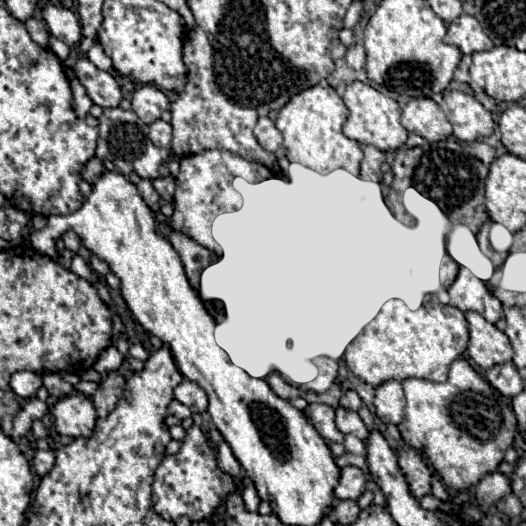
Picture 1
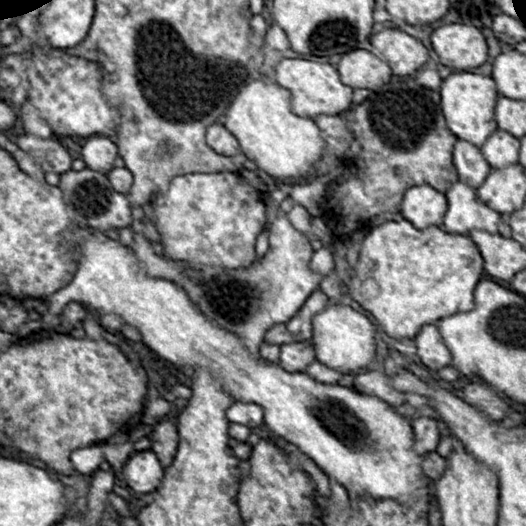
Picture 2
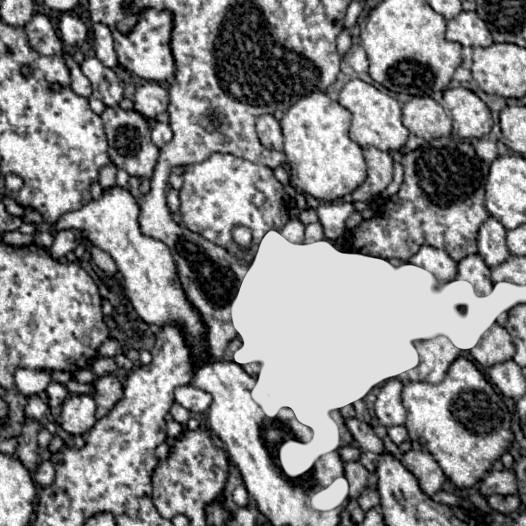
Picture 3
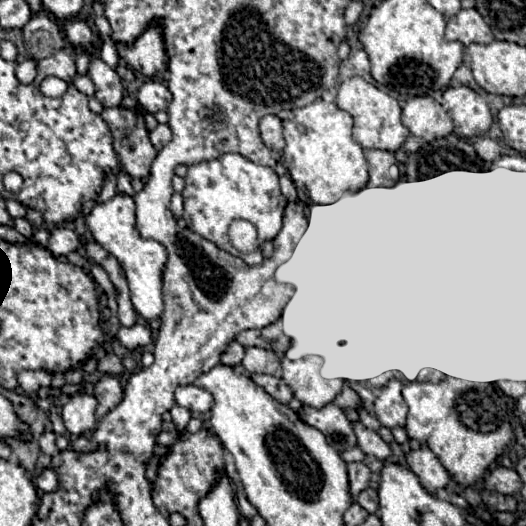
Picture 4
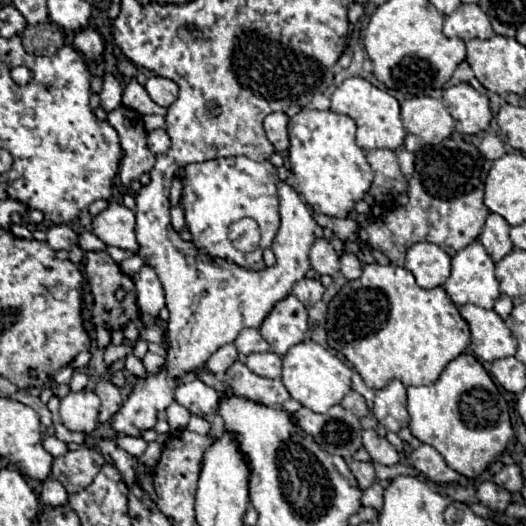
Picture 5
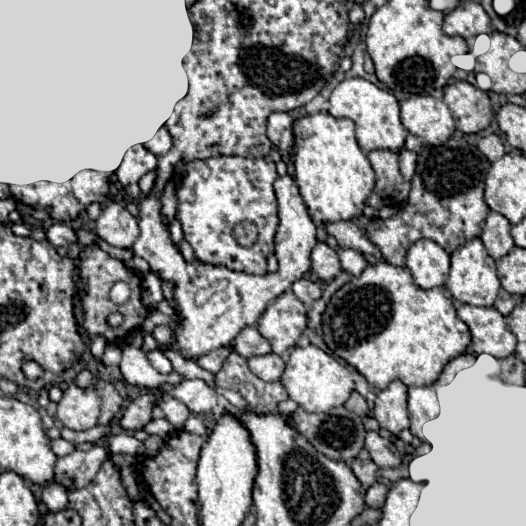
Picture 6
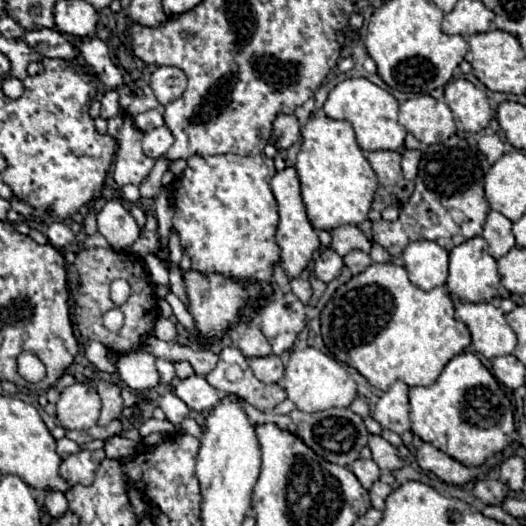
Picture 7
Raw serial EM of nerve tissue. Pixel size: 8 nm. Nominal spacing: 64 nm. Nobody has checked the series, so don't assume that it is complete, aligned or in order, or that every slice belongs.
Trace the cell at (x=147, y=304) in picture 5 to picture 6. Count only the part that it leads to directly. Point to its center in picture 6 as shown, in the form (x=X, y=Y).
(x=152, y=287)

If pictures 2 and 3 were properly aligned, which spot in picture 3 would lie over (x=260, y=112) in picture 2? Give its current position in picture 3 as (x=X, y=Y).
(x=315, y=121)

